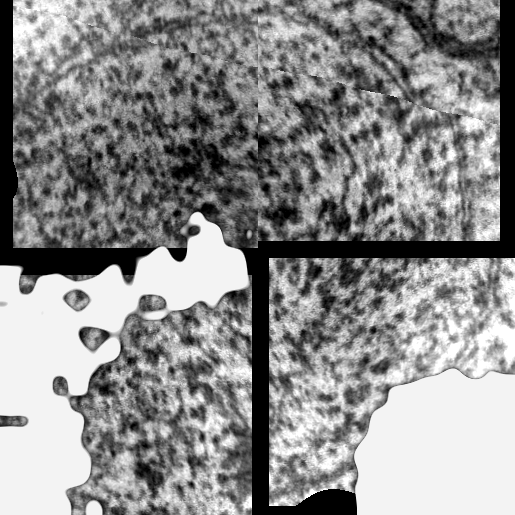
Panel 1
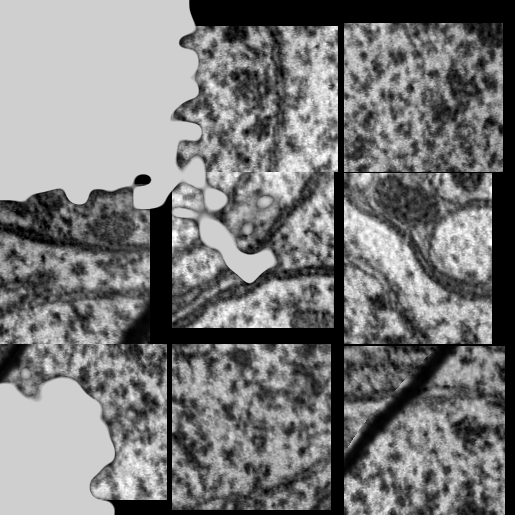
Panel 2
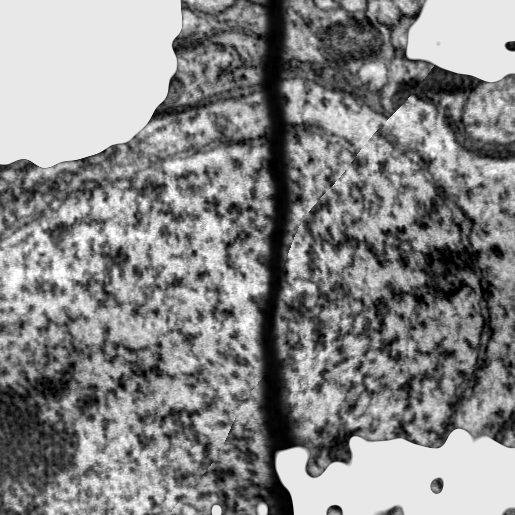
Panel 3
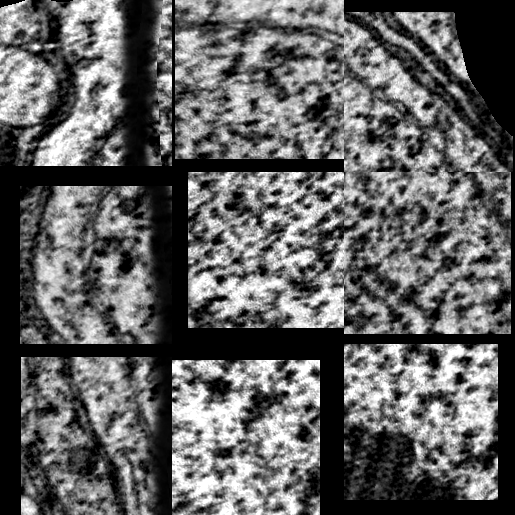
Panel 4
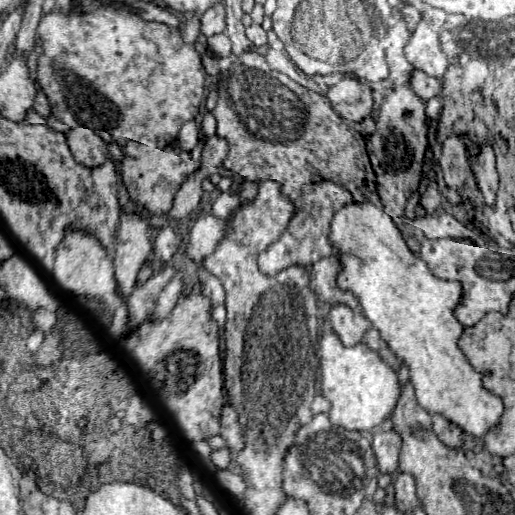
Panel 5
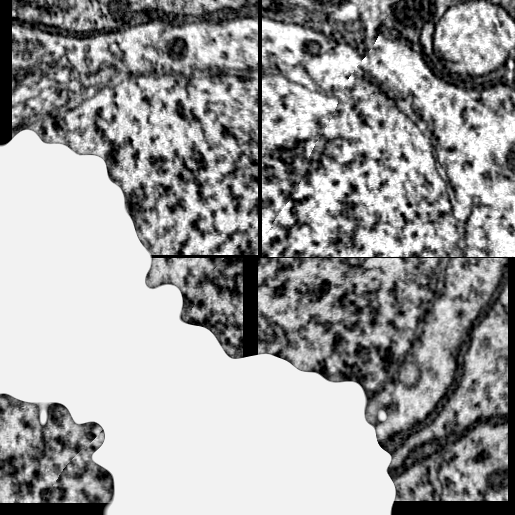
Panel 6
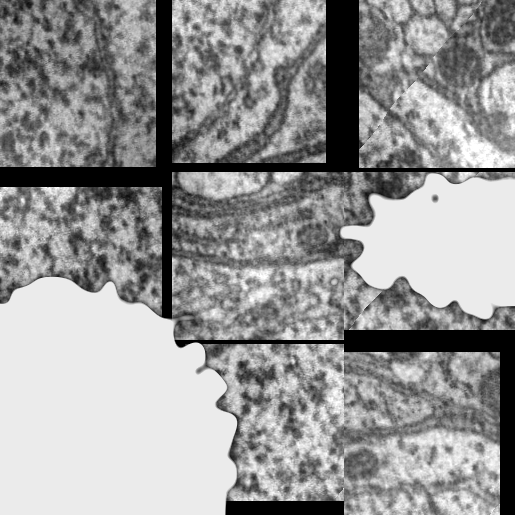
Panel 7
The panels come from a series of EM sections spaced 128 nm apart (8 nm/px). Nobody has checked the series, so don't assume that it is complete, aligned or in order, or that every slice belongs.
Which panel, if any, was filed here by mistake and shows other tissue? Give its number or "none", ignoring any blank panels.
5

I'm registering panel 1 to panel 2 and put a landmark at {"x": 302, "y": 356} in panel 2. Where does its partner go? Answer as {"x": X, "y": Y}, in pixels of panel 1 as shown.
{"x": 359, "y": 347}

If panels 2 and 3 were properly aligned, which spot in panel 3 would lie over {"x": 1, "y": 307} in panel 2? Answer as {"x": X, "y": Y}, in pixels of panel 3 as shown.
{"x": 60, "y": 192}

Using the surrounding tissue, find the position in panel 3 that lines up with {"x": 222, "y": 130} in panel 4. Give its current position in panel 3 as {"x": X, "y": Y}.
{"x": 369, "y": 336}

